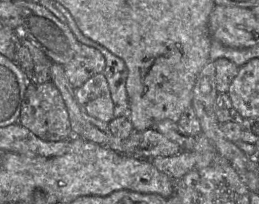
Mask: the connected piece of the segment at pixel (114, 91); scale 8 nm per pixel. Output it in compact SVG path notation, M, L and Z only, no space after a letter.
M92 41L92 48L98 50L105 58L106 66L103 74L114 104L114 116L116 118L128 116L129 100L126 90L128 70L124 61L94 41Z

